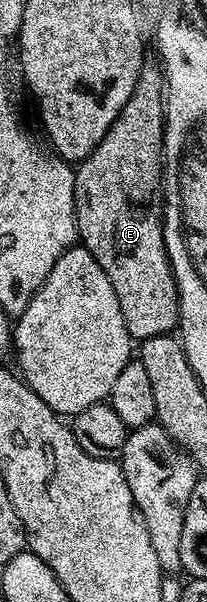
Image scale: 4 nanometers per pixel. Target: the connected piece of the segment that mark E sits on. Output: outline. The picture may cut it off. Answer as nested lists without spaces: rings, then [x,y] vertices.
[[[149,62],[142,67],[139,78],[135,82],[135,90],[131,90],[131,98],[127,98],[127,106],[123,106],[119,118],[115,118],[111,130],[107,130],[103,142],[99,142],[99,146],[95,146],[95,150],[86,160],[82,160],[76,165],[73,174],[73,201],[75,202],[75,218],[77,219],[77,234],[80,243],[91,254],[91,258],[95,258],[95,262],[99,262],[103,274],[107,274],[107,282],[111,282],[111,286],[115,290],[115,298],[119,298],[119,306],[123,310],[123,322],[127,326],[130,337],[137,342],[146,340],[147,338],[155,338],[156,336],[168,336],[179,324],[177,318],[177,287],[175,286],[175,278],[173,277],[173,271],[167,258],[167,250],[163,242],[163,230],[161,229],[162,202],[160,194],[161,166],[163,163],[161,143],[163,142],[164,133],[165,102],[163,99],[163,73],[156,63],[151,64]]]

